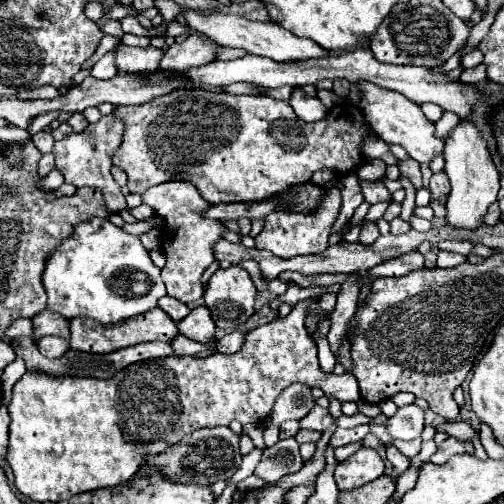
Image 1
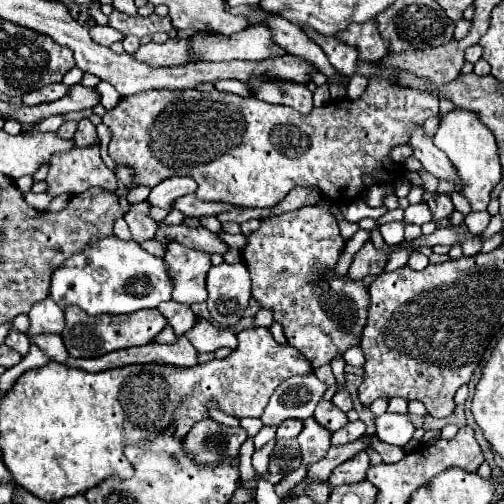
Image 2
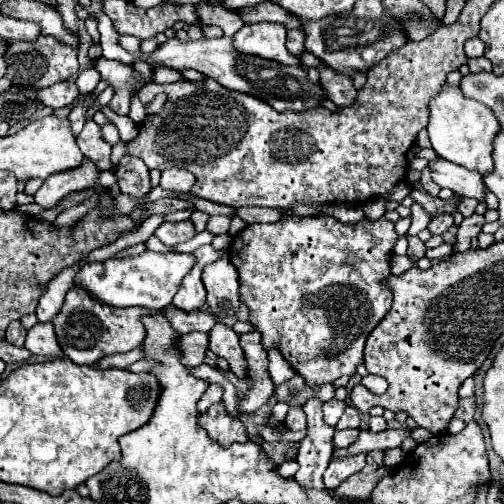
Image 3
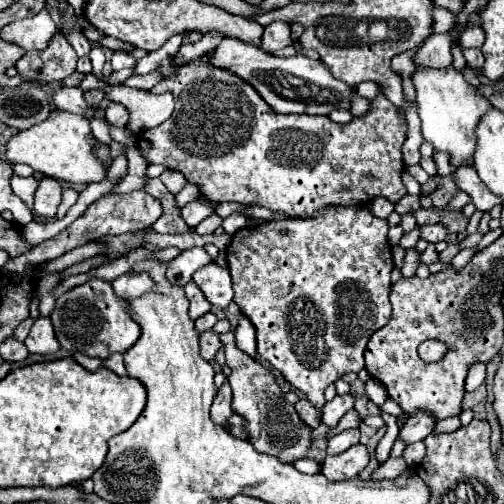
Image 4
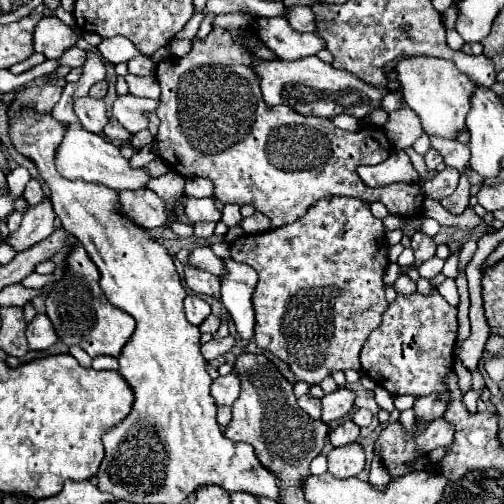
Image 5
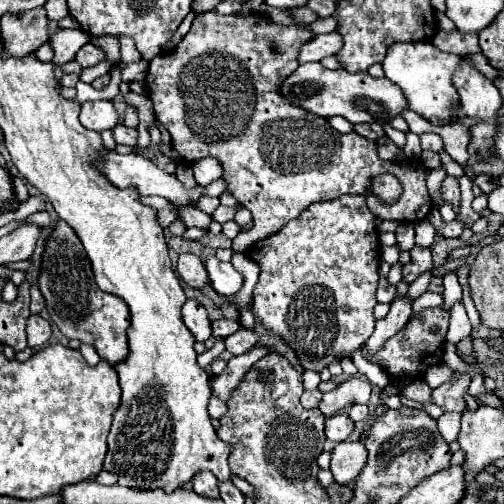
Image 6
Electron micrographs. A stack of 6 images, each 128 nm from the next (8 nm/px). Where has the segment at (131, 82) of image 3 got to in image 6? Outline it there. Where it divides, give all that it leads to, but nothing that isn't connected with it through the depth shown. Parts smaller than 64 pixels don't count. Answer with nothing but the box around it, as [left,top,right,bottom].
[112,124,138,146]

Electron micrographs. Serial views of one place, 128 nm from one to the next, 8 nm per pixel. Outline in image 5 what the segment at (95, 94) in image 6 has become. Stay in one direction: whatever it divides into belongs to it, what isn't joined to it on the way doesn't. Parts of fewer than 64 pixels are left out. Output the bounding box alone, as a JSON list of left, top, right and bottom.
[52,50,150,190]

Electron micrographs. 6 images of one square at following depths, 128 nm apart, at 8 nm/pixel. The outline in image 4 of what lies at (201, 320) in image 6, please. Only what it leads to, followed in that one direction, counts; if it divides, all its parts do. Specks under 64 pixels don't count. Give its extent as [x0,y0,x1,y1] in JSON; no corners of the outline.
[184,282,210,320]

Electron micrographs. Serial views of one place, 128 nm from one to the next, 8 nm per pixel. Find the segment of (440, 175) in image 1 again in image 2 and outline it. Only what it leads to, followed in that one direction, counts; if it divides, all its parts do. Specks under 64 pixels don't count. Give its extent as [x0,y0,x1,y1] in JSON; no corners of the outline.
[426,194,454,222]

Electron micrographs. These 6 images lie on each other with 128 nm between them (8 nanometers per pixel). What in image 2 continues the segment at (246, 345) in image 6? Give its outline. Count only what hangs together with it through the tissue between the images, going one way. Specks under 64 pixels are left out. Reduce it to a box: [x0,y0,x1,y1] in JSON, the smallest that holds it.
[66,336,198,372]

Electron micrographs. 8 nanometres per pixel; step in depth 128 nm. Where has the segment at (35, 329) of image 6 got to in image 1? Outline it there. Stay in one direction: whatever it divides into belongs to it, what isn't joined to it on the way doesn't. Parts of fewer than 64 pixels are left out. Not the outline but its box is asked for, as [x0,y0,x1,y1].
[36,336,68,358]

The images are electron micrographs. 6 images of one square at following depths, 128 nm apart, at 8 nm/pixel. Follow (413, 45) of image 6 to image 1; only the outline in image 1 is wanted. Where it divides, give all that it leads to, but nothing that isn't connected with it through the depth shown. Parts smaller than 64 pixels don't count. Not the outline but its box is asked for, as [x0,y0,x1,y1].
[444,122,500,230]

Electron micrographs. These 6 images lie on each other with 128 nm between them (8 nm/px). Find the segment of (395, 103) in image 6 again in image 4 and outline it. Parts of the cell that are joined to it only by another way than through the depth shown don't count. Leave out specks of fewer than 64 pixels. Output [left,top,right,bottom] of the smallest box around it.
[208,38,352,114]

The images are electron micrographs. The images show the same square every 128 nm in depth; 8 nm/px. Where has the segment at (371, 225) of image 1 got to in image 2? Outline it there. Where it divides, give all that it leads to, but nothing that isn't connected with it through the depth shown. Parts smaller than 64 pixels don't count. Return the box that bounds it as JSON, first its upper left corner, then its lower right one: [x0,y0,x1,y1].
[350,240,390,280]

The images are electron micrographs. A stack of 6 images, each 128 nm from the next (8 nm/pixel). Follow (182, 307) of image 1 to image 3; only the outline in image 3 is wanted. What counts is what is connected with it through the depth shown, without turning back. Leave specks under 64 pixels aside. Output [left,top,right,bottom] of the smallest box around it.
[162,306,216,334]

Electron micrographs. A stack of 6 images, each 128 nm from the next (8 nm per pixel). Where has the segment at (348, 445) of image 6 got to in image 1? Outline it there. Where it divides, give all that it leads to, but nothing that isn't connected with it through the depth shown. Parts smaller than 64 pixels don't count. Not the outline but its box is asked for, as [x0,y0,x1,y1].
[334,448,384,490]

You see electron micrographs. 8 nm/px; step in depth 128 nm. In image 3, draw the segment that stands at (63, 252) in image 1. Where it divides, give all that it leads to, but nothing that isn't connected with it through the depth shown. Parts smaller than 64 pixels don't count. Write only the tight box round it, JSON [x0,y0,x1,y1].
[74,252,194,312]

